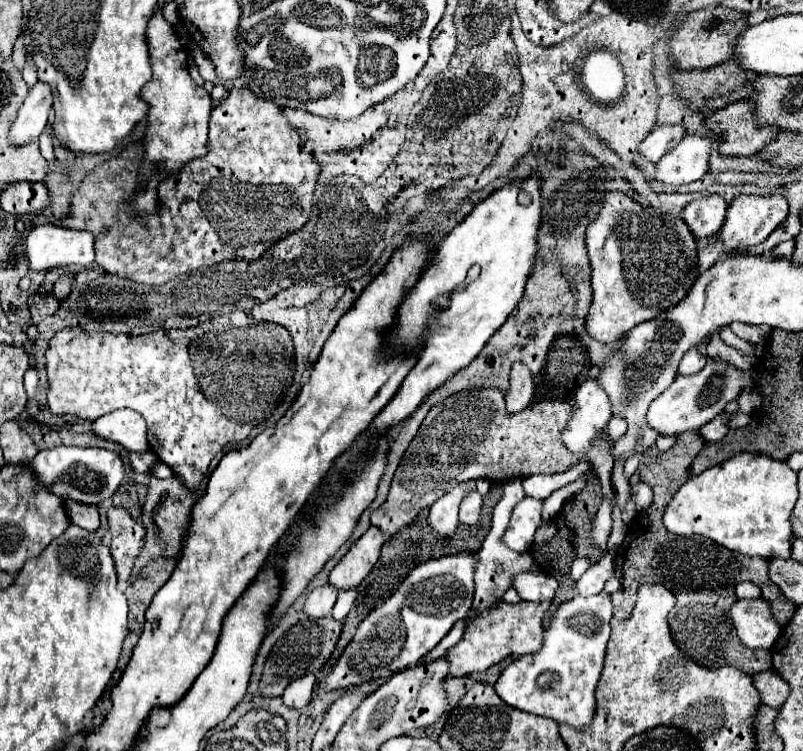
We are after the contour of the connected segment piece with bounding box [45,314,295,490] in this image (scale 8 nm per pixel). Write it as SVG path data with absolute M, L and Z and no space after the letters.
M249 314L221 322L227 330L213 330L199 324L187 330L157 330L149 334L87 332L83 328L59 330L45 352L49 376L49 410L55 416L77 416L93 420L109 410L131 408L147 422L151 450L189 488L197 490L211 460L229 444L243 442L249 432L265 422L283 402L295 372L293 342L285 328L271 322L255 322Z

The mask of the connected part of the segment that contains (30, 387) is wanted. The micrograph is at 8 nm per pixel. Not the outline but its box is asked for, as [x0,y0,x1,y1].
[25,368,39,396]

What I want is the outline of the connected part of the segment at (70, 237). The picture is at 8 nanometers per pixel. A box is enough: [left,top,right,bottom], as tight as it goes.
[25,224,95,272]

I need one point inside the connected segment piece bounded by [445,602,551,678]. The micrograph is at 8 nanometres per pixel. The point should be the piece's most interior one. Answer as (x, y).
(509, 629)

